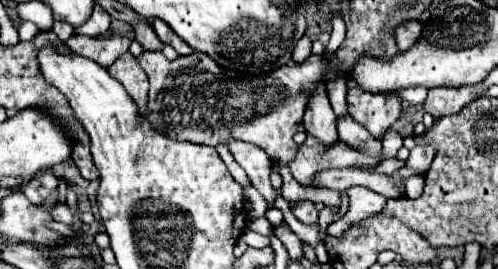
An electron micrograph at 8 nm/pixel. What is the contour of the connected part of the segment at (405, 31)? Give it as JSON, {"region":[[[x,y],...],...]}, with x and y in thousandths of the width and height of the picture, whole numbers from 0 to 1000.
{"region":[[[833,74],[801,97],[797,104],[797,171],[801,171],[801,186],[817,193],[829,164],[837,164],[845,119],[849,119],[849,89],[833,82]]]}

